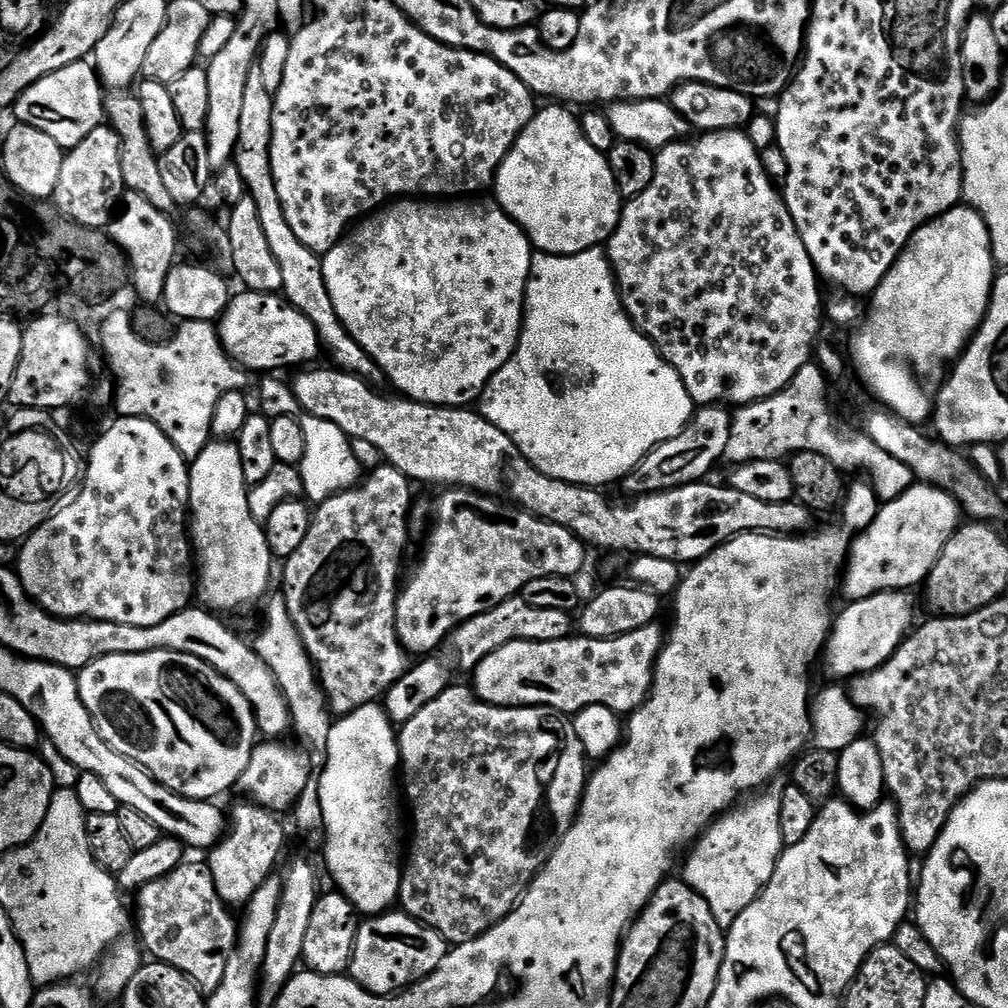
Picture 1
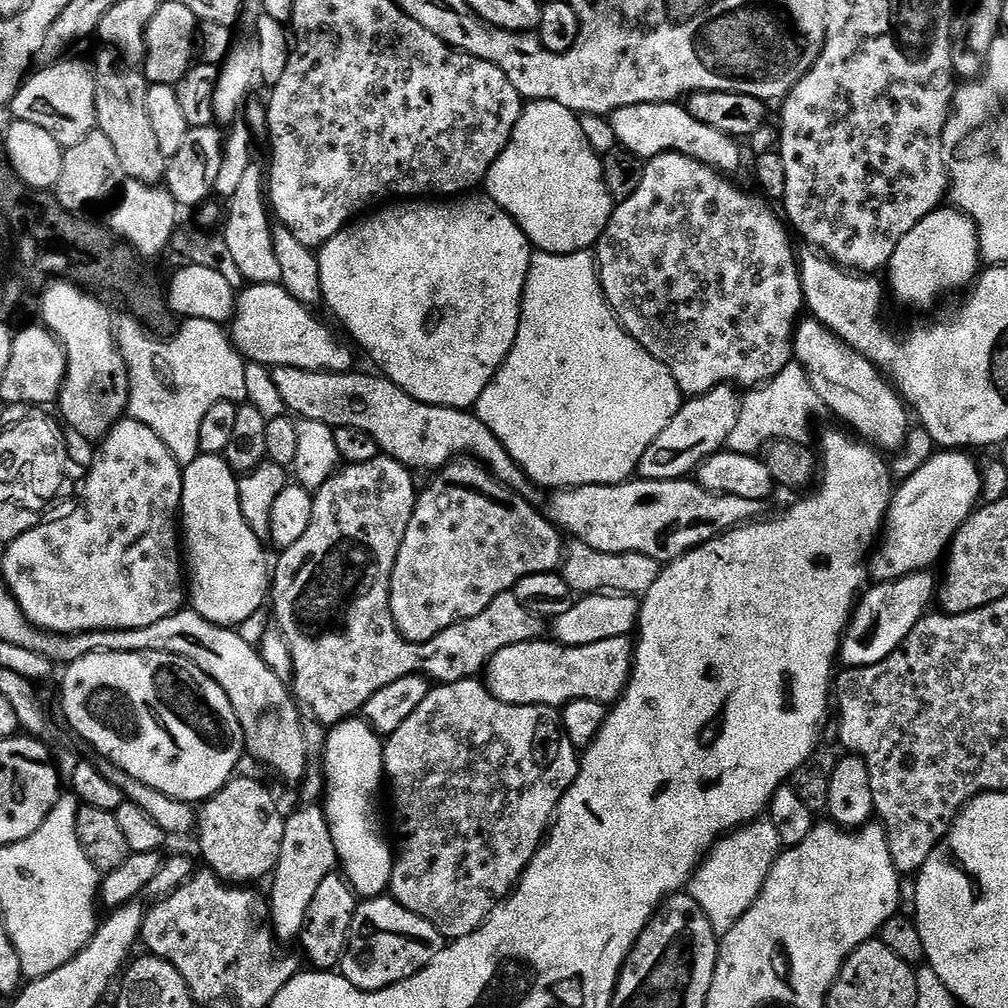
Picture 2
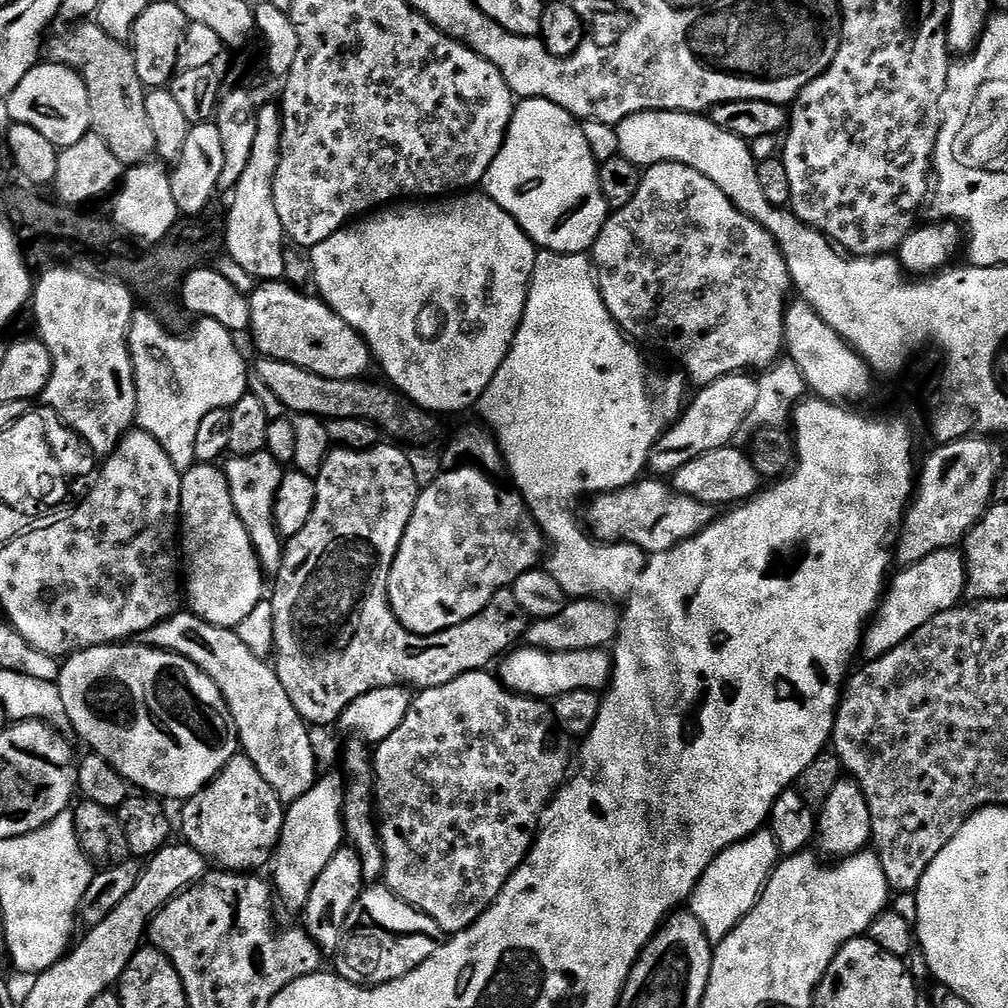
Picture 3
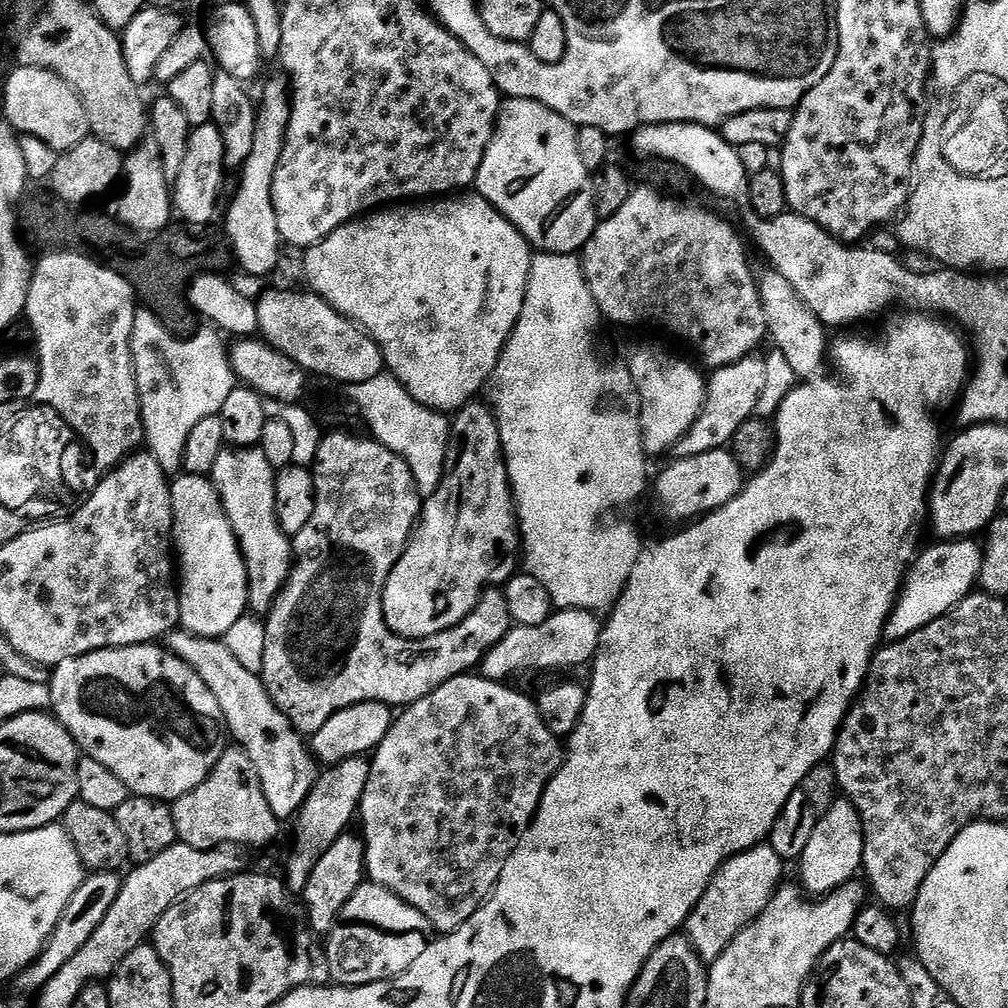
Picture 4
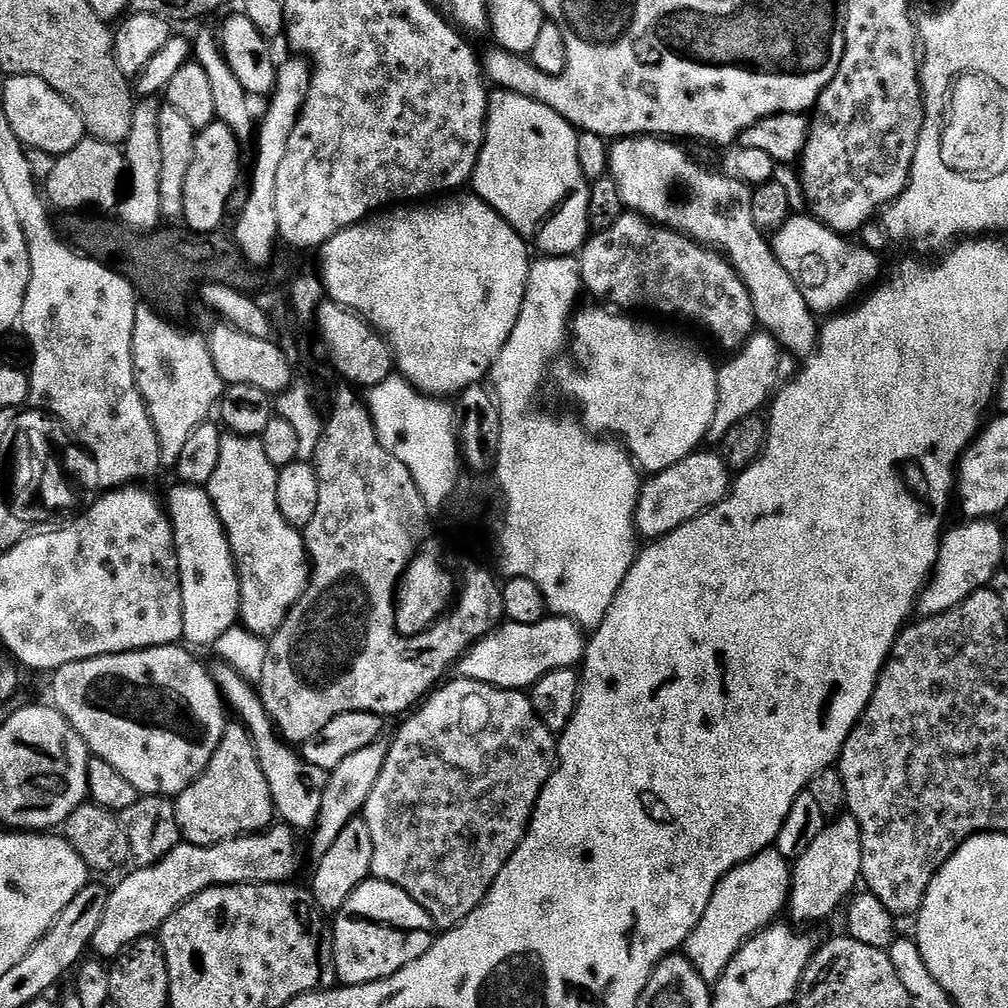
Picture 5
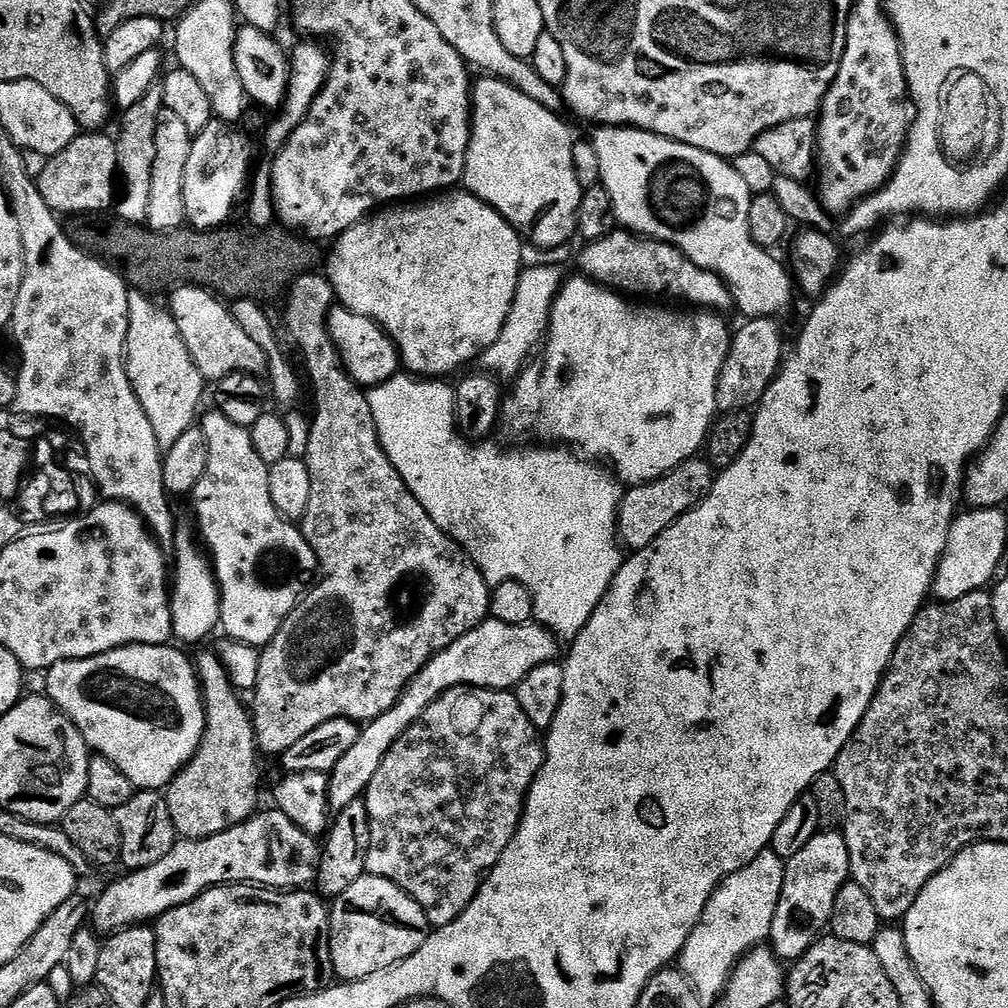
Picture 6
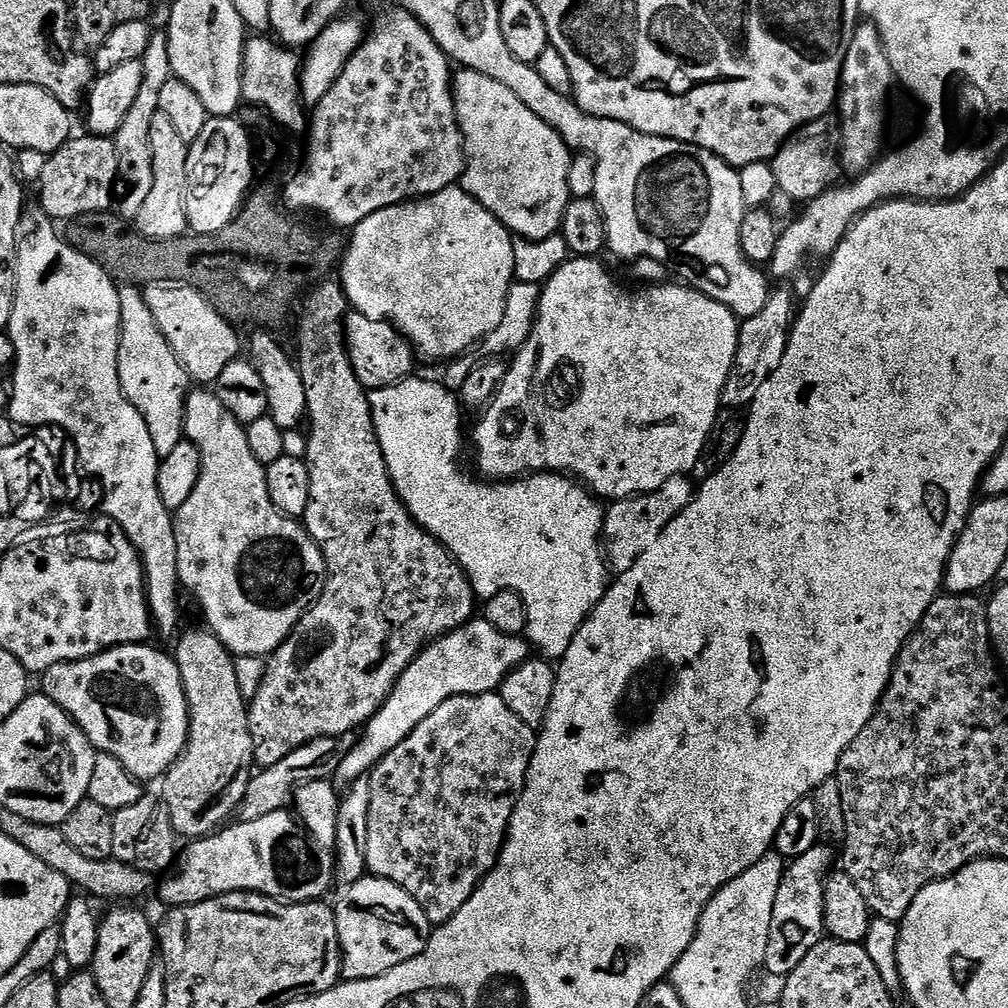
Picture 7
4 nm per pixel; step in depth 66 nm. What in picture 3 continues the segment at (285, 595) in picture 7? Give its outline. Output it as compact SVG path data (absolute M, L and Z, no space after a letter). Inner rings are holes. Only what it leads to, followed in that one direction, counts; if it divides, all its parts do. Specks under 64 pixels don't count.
M267 450L249 456L232 456L229 461L228 465L223 465L222 471L228 479L230 498L234 498L234 510L238 518L242 518L250 534L250 542L260 560L261 568L265 573L275 574L280 570L282 537L274 522L274 502L285 469Z

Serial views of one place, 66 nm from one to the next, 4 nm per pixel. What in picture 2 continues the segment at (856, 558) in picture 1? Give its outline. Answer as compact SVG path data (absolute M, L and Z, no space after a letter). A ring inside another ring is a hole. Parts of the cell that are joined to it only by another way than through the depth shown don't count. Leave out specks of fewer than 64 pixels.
M964 450L937 451L920 468L899 481L892 497L892 504L888 508L888 519L884 521L882 539L870 556L870 576L871 579L873 576L873 581L897 580L915 572L931 569L931 564L939 556L941 559L947 553L954 534L972 517L982 500L982 468L968 456L971 455Z

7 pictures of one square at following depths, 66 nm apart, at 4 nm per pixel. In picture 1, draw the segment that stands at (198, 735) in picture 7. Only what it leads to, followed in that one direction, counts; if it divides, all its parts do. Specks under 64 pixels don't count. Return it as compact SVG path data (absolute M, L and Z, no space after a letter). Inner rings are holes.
M243 803L230 812L223 838L206 857L208 869L214 878L214 886L229 906L247 905L255 892L271 881L277 871L276 863L284 852L284 828L280 825L281 817L272 809L263 808L261 804Z

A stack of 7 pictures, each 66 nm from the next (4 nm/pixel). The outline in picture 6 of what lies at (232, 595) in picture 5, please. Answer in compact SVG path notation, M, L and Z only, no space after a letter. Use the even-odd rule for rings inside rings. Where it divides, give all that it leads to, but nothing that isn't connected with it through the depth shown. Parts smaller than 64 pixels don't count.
M181 531L174 541L176 564L174 560L174 591L171 593L172 630L175 639L181 640L181 645L196 644L220 628L220 585L216 582L209 557L202 551L197 537L193 536Z

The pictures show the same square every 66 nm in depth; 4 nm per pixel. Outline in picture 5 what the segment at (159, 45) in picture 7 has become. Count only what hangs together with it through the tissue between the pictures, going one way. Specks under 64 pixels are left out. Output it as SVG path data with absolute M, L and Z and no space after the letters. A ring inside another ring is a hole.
M144 98L133 107L130 118L130 134L122 145L126 184L132 189L119 201L119 223L136 234L148 234L162 224L160 214L160 191L158 182L162 178L162 150L158 147L158 114L162 107L156 98ZM125 199L125 200L124 200ZM124 200L124 201L123 201ZM133 228L133 229L132 229ZM152 228L152 229L151 229Z

